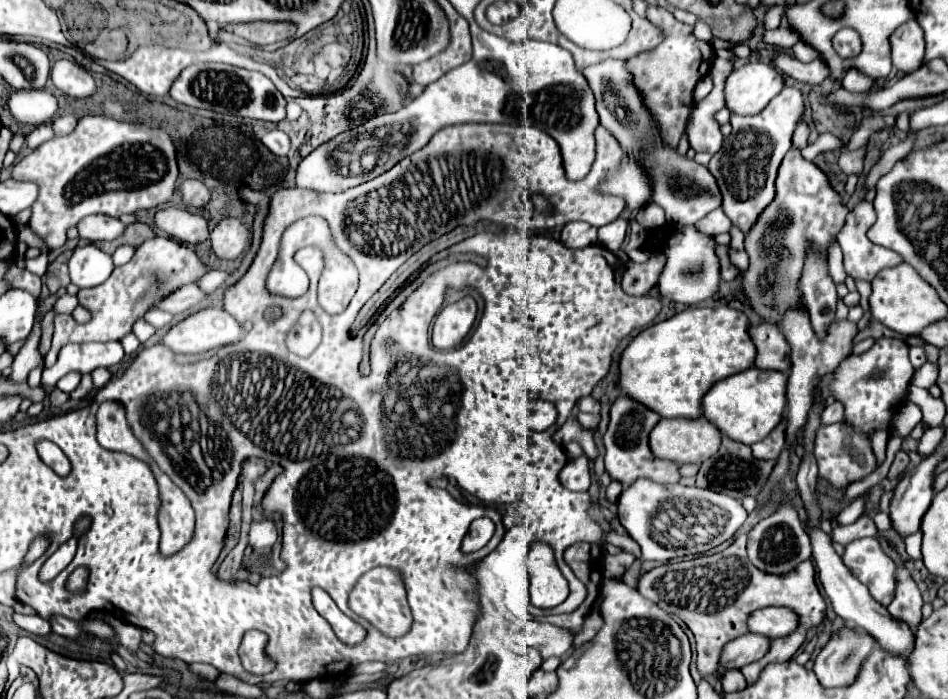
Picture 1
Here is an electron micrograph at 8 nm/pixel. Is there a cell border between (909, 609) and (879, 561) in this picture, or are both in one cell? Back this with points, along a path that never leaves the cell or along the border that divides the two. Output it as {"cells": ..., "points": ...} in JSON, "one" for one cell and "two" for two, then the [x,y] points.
{"cells":"two","points":[[879,537],[882,549],[888,553],[898,566],[896,596],[887,608]]}

